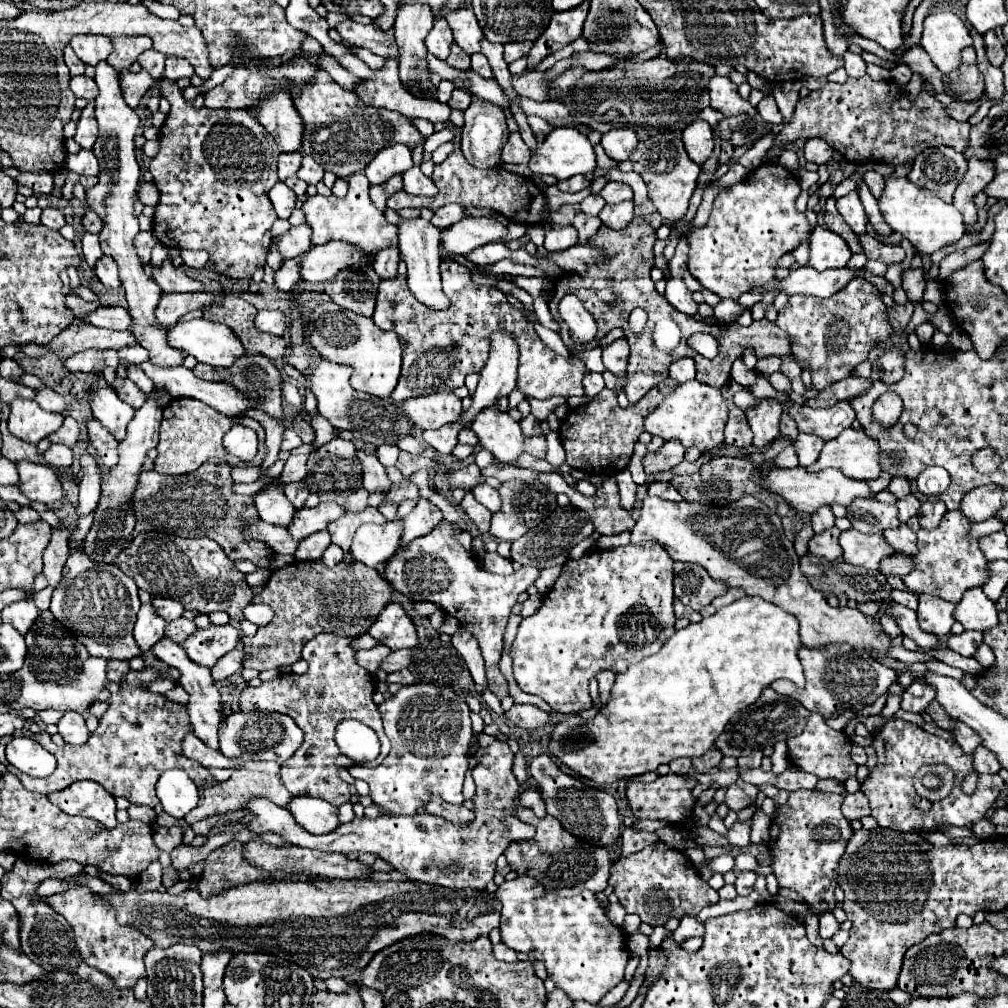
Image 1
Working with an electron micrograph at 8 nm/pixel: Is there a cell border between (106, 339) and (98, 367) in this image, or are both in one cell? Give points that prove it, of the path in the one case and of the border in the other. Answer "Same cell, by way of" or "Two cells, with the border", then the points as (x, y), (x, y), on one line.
Two cells, with the border (64, 360), (69, 359), (74, 353), (90, 350), (93, 348), (95, 348), (95, 350), (106, 351)

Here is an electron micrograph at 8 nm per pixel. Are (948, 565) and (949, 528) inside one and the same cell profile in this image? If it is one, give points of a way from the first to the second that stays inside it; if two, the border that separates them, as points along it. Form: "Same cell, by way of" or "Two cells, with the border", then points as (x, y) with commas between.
Same cell, by way of (954, 547)

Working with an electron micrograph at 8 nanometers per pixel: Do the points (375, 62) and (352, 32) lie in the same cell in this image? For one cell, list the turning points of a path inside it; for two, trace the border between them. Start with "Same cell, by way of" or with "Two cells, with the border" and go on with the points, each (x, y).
Two cells, with the border (349, 46), (355, 45), (358, 47), (366, 48), (367, 50), (372, 51), (372, 53), (375, 53), (376, 55), (385, 58)

